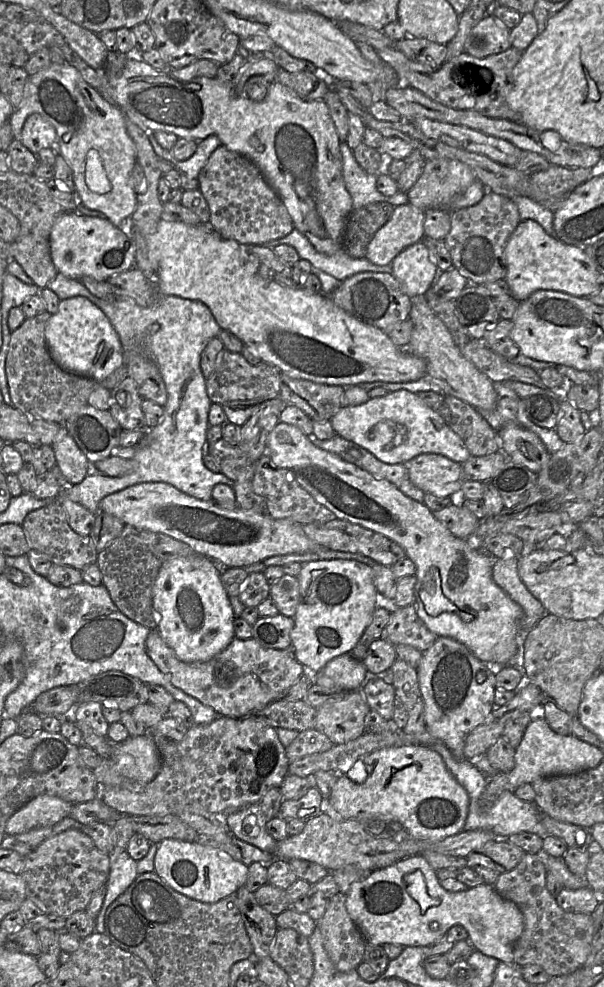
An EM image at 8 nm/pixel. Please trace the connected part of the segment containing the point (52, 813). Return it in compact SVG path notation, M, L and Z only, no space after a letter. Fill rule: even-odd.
M39 795L18 809L7 821L6 835L53 825L70 817L73 804L51 795Z

